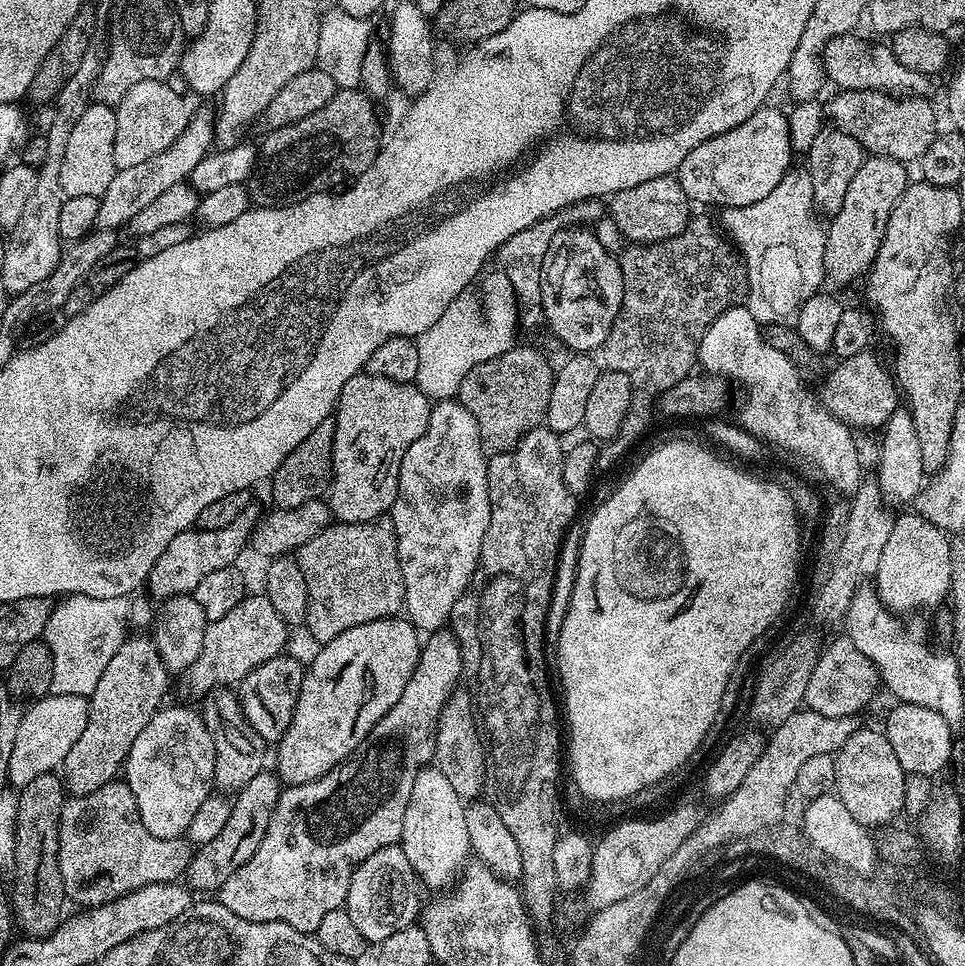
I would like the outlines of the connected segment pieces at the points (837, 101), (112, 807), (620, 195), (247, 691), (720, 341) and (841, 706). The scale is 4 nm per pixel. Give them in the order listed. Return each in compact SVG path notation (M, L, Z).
M874 89L840 90L835 94L837 96L826 104L827 119L835 127L850 134L850 138L857 140L865 153L889 156L905 162L919 161L920 156L926 154L926 150L930 150L930 142L934 142L938 135L936 112L927 99L901 99L899 96Z
M115 778L88 795L71 797L60 809L59 869L65 887L78 886L76 900L84 908L106 904L151 883L177 881L187 873L195 851L196 846L185 837L164 840L152 834L142 822L137 799L124 780Z
M675 175L659 176L650 178L650 182L638 182L630 190L615 192L610 198L610 219L618 222L625 241L636 246L652 245L666 242L686 230L690 219L688 207L689 198Z
M281 654L270 658L270 662L262 662L262 666L250 670L250 674L246 674L246 678L238 685L240 705L248 725L272 746L280 743L294 718L294 710L306 671L303 663L300 665L294 657L288 655Z
M747 306L727 308L706 330L700 343L698 353L699 367L704 367L705 373L719 376L725 381L737 384L744 391L744 405L740 408L738 424L749 434L763 441L765 445L777 444L788 452L793 452L806 467L832 492L840 496L851 498L858 492L862 477L860 477L860 452L856 449L856 440L853 429L843 424L834 414L830 414L824 407L821 397L816 396L807 388L805 377L800 369L786 358L779 350L770 346L765 329L750 314Z
M846 634L832 645L821 651L818 662L814 666L814 674L810 674L810 682L806 682L806 694L803 707L809 712L826 714L826 718L846 718L847 716L859 717L860 711L876 696L876 691L881 691L881 672L876 668L858 646Z

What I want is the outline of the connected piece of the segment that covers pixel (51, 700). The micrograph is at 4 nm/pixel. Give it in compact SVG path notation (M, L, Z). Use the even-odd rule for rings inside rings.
M49 694L40 699L33 699L28 705L30 705L29 708L23 709L20 718L20 725L14 738L14 750L10 750L8 782L16 790L23 790L27 784L38 778L38 774L56 772L63 765L66 754L70 754L74 742L78 742L78 738L82 735L82 730L85 730L88 722L89 697L87 696L75 696L74 694L54 696Z

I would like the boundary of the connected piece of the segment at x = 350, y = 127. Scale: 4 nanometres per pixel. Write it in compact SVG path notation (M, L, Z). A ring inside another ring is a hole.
M359 87L341 88L322 110L314 110L314 114L290 126L271 129L264 145L259 145L256 166L246 184L251 203L258 208L283 208L285 204L297 204L311 196L331 193L363 174L382 148L380 120L372 104L375 104L373 97Z

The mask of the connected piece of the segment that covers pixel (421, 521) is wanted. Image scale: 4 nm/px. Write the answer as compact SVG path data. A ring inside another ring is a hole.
M456 398L433 403L430 422L424 427L422 438L411 444L402 458L398 494L390 509L390 519L402 566L406 616L421 633L434 633L451 621L458 598L462 598L476 573L482 538L486 538L486 530L490 526L488 461L489 457L484 455L480 444L478 422Z

